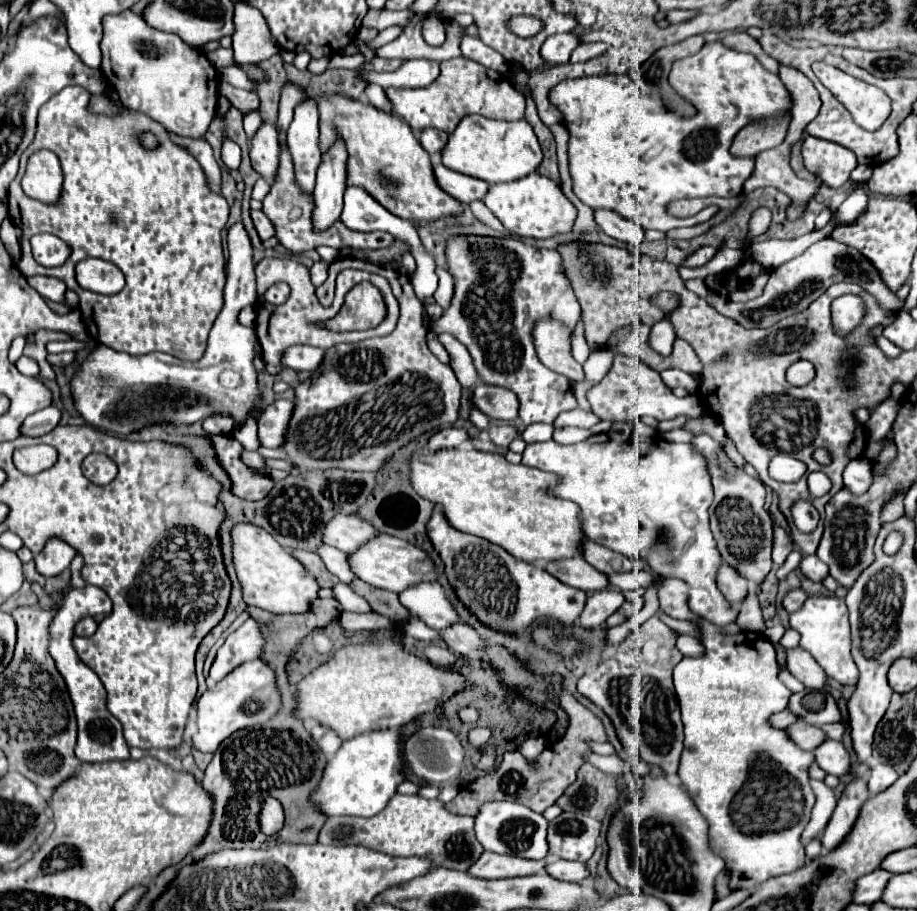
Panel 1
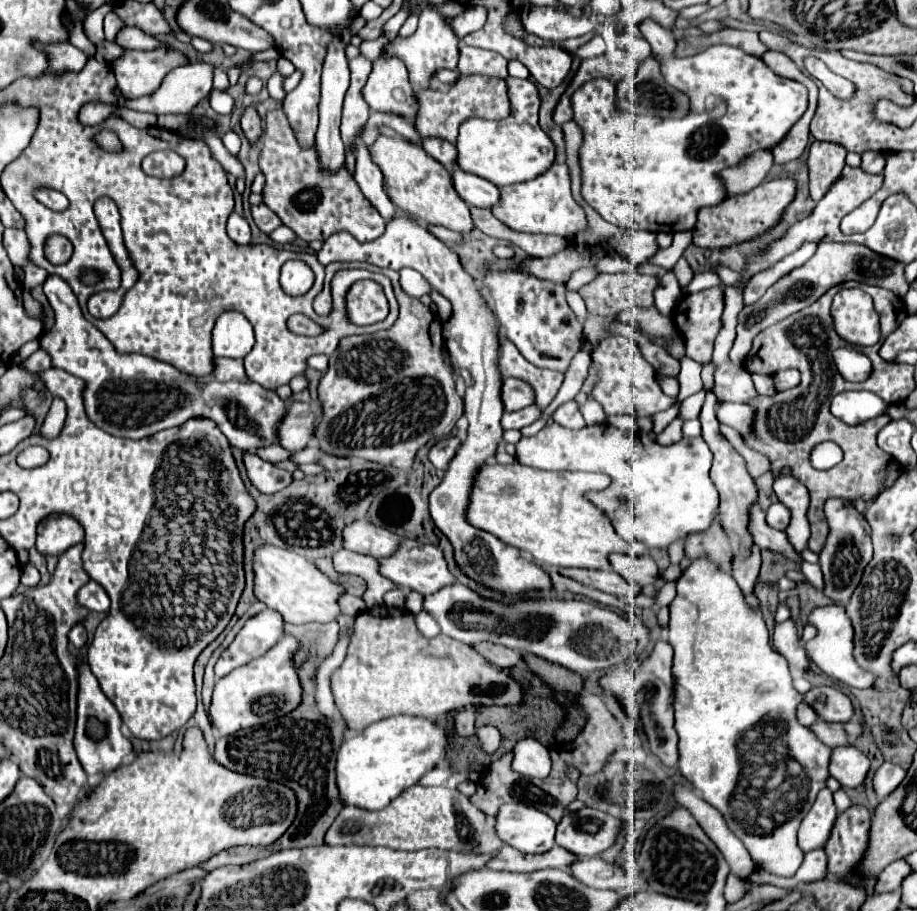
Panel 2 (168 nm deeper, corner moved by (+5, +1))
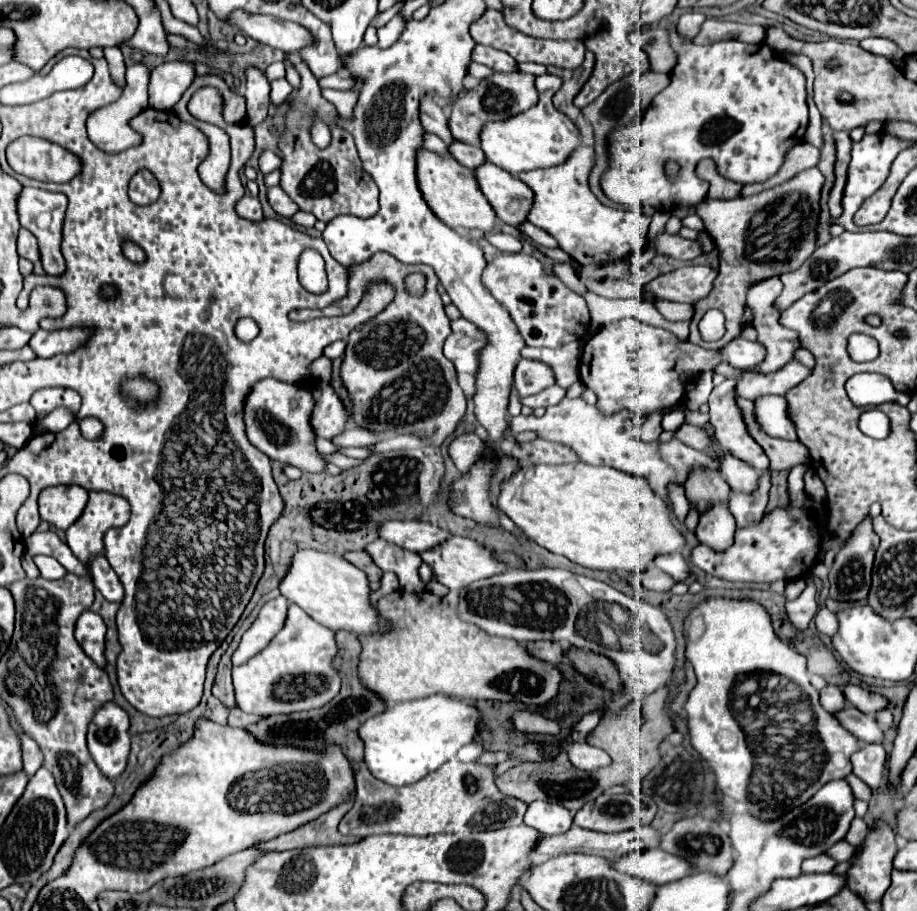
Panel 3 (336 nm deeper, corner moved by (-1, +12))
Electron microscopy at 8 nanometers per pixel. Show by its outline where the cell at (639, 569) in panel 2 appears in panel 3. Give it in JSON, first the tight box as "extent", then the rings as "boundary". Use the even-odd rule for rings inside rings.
{"extent":[653,552,689,582],"boundary":[[[673,552],[673,554],[663,554],[663,556],[657,556],[655,562],[653,562],[657,568],[661,568],[663,572],[671,574],[677,582],[685,580],[689,576],[689,562],[679,554],[679,552]]]}

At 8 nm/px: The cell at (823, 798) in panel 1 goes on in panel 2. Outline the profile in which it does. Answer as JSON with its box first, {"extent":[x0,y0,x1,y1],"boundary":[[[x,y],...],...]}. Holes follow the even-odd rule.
{"extent":[799,789,837,853],"boundary":[[[821,789],[817,795],[817,801],[813,803],[811,811],[805,815],[799,827],[799,847],[803,853],[821,849],[825,841],[829,839],[831,827],[835,823],[837,809],[833,805],[833,797],[829,789]]]}

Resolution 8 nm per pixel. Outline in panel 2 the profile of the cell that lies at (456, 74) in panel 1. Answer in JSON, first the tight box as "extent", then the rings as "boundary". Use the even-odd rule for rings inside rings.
{"extent":[415,75,509,143],"boundary":[[[461,75],[449,91],[421,89],[417,91],[417,119],[415,129],[421,137],[441,137],[451,143],[457,139],[459,125],[469,117],[481,119],[505,119],[509,115],[507,85],[503,79],[493,79],[485,75]]]}

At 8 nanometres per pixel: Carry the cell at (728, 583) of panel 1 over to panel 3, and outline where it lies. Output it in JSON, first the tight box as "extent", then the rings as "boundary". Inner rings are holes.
{"extent":[685,468,729,512],"boundary":[[[695,468],[685,480],[685,494],[697,504],[699,512],[707,510],[713,502],[729,502],[729,486],[717,470]]]}

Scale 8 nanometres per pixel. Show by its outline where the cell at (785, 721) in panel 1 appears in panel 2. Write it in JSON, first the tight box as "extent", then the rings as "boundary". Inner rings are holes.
{"extent":[797,703,817,727],"boundary":[[[801,703],[801,705],[797,707],[797,721],[799,721],[801,725],[809,727],[811,723],[817,721],[817,713],[815,713],[807,703]]]}

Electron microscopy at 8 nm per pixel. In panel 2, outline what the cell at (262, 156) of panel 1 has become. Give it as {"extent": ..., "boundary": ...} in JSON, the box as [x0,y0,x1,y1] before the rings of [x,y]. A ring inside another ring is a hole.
{"extent":[241,107,263,145],"boundary":[[[249,107],[243,117],[241,117],[241,129],[245,133],[245,137],[249,139],[251,145],[255,145],[261,135],[263,135],[263,127],[261,127],[261,117],[257,115],[257,111],[253,107]]]}

